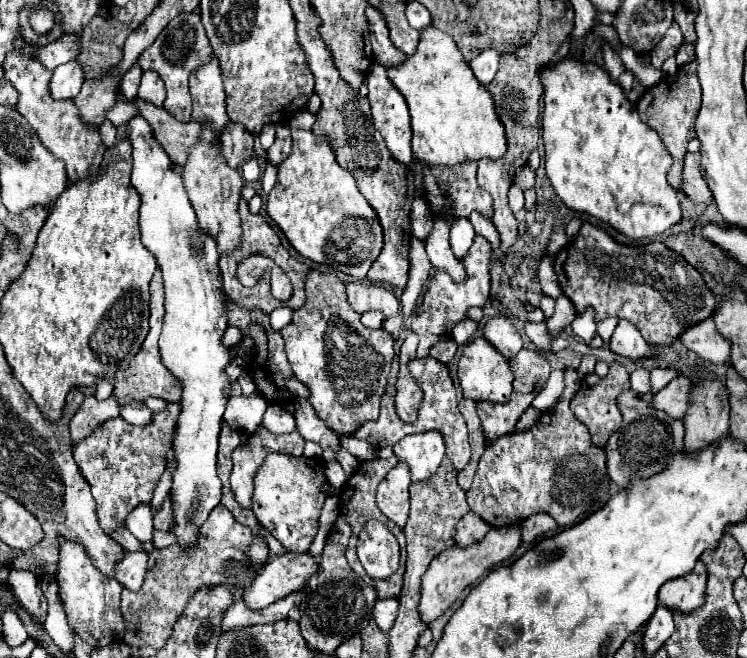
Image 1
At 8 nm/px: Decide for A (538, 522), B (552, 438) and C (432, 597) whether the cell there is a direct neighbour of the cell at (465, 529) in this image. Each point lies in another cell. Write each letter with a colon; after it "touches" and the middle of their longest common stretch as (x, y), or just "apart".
A: apart
B: touches (481, 519)
C: touches (474, 542)

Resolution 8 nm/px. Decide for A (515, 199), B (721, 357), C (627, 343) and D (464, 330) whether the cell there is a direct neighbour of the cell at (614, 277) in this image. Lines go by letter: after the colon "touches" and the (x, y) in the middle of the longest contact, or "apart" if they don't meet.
A: apart
B: touches (692, 326)
C: touches (638, 330)
D: apart

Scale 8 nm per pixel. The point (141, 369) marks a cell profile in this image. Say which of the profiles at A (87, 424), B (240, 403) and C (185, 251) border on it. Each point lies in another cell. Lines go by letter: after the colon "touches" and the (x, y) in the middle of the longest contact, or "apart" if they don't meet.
A: touches (116, 401)
B: apart
C: touches (160, 334)

